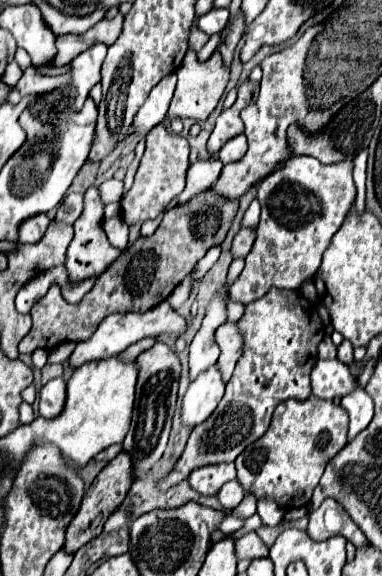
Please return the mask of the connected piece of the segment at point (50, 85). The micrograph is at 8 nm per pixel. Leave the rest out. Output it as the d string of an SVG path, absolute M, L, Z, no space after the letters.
M32 66L26 68L22 72L20 82L18 82L18 90L22 96L28 96L28 94L44 94L44 92L52 92L56 88L65 86L70 80L70 71L59 76L42 76L38 74Z

